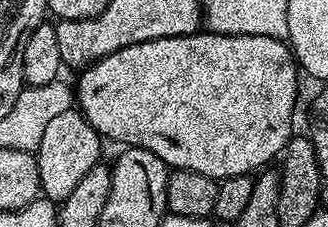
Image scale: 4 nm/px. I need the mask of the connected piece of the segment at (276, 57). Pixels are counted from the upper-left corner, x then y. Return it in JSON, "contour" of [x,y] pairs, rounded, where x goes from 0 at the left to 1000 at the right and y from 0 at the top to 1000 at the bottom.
{"contour":[[[604,137],[604,141],[595,141],[595,145],[579,145],[579,150],[576,150],[576,159],[573,159],[573,163],[512,163],[512,167],[509,167],[509,172],[460,172],[460,176],[457,176],[457,181],[451,181],[451,185],[448,185],[448,189],[412,189],[412,194],[409,194],[409,198],[402,198],[402,203],[399,203],[399,207],[375,207],[375,225],[351,225],[351,242],[326,242],[326,247],[323,247],[323,251],[317,251],[317,256],[314,256],[314,260],[302,260],[302,264],[299,264],[299,269],[293,269],[293,278],[287,278],[287,286],[271,286],[271,291],[268,291],[268,295],[265,295],[265,300],[259,300],[259,304],[250,304],[250,308],[244,308],[244,322],[241,322],[241,335],[238,335],[238,339],[247,339],[247,344],[241,344],[241,348],[238,348],[238,357],[229,357],[229,445],[232,445],[232,458],[235,458],[235,463],[238,463],[238,467],[241,467],[241,489],[244,489],[244,493],[247,493],[247,498],[250,498],[250,502],[253,502],[253,511],[256,511],[256,515],[259,515],[259,520],[262,520],[262,524],[265,524],[265,542],[277,542],[277,559],[290,559],[290,577],[293,577],[293,581],[296,581],[296,590],[302,590],[302,595],[305,595],[305,599],[308,599],[308,604],[311,604],[311,608],[314,608],[314,612],[317,612],[317,617],[320,617],[320,621],[323,621],[323,626],[332,626],[332,621],[360,621],[360,630],[363,630],[363,634],[360,634],[360,643],[369,643],[369,648],[402,648],[402,652],[412,652],[412,656],[445,656],[445,661],[448,661],[448,665],[460,665],[460,670],[463,670],[463,674],[466,674],[466,678],[470,678],[470,683],[476,683],[476,692],[482,692],[482,696],[485,696],[485,700],[497,700],[497,718],[500,718],[500,722],[503,722],[503,727],[509,727],[509,731],[518,731],[518,736],[524,736],[524,740],[527,740],[527,744],[579,744],[579,749],[582,749],[582,753],[607,753],[607,758],[610,758],[610,762],[616,762],[616,767],[619,767],[619,771],[631,771],[631,775],[634,775],[634,780],[643,780],[643,784],[652,784],[652,789],[683,789],[683,784],[689,784],[689,780],[713,780],[713,775],[716,775],[716,771],[759,771],[759,767],[768,767],[768,762],[771,762],[771,758],[774,758],[774,753],[771,753],[771,749],[768,749],[768,744],[784,744],[784,740],[787,740],[787,744],[784,744],[784,749],[793,749],[793,744],[796,744],[796,740],[799,740],[799,736],[808,736],[808,731],[796,731],[796,736],[793,736],[793,727],[808,727],[808,722],[814,722],[814,718],[817,718],[817,709],[820,709],[820,705],[826,705],[826,700],[829,700],[829,692],[832,692],[832,687],[835,687],[835,692],[832,692],[832,705],[835,705],[835,696],[841,696],[841,692],[845,692],[845,687],[848,687],[848,678],[854,678],[854,674],[857,674],[857,670],[860,670],[860,661],[866,661],[866,648],[869,648],[869,639],[872,639],[872,630],[878,630],[878,621],[881,621],[881,608],[884,608],[884,604],[890,604],[890,599],[896,599],[896,581],[893,581],[893,568],[890,568],[890,507],[893,507],[893,493],[896,493],[896,485],[902,485],[902,480],[905,480],[905,476],[909,476],[909,463],[912,463],[912,454],[905,454],[905,322],[909,322],[909,326],[912,326],[912,291],[909,291],[909,282],[905,282],[905,273],[902,273],[902,264],[899,264],[899,256],[896,256],[896,247],[893,247],[893,220],[890,220],[890,216],[884,216],[884,211],[881,211],[881,203],[878,203],[878,194],[872,194],[872,185],[869,185],[869,181],[854,181],[854,176],[851,176],[851,172],[826,172],[826,167],[823,167],[823,163],[817,163],[817,159],[814,159],[814,154],[680,154],[680,150],[677,150],[677,145],[640,145],[640,141],[634,141],[634,137]]]}

